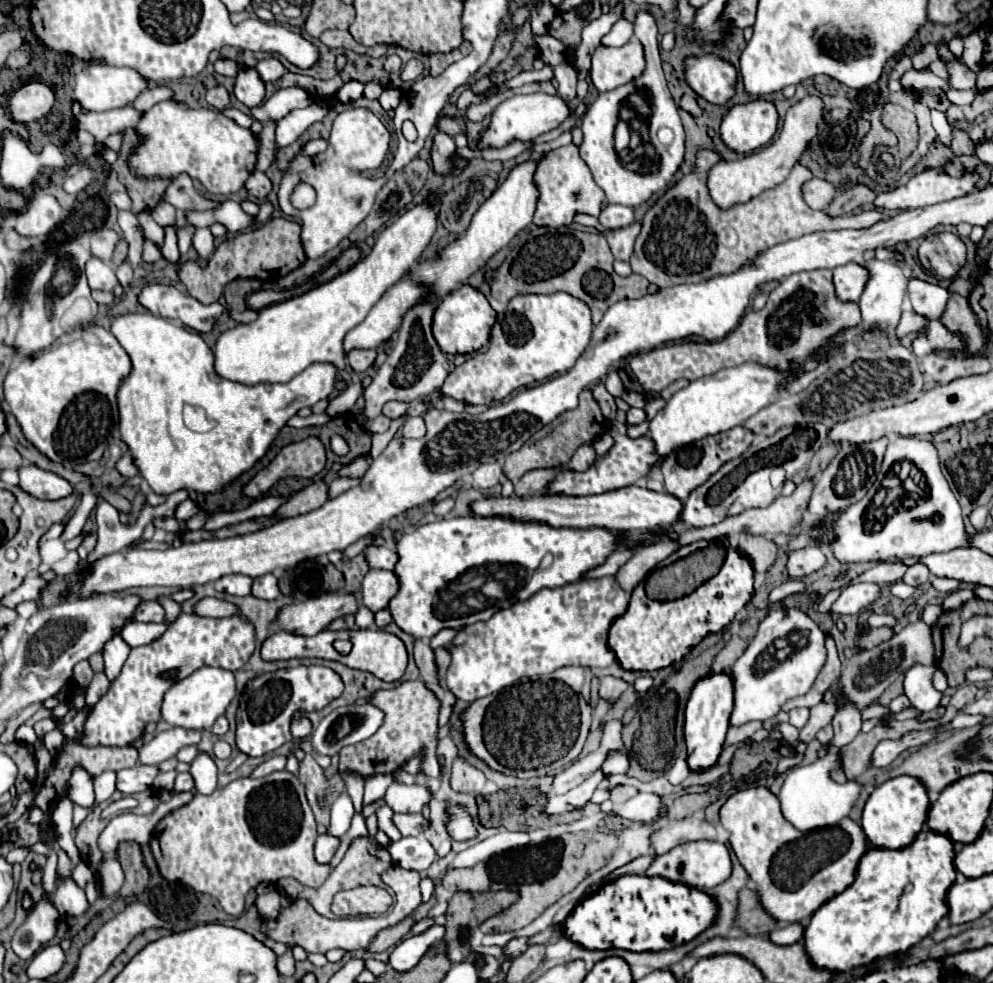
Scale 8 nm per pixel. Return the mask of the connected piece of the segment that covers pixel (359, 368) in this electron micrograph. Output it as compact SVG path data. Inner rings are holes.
M355 349L353 353L347 355L347 361L353 367L353 371L363 373L363 371L367 371L375 363L375 357L377 357L377 351L367 351L367 349L359 351L359 349Z

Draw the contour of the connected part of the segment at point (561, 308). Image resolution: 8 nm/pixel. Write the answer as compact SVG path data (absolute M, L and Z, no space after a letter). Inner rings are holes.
M569 293L517 295L509 301L501 327L491 331L487 351L477 353L463 365L455 367L445 379L441 395L473 405L501 401L519 387L569 371L589 345L591 331L593 321L589 305ZM521 317L529 321L531 331L521 331Z

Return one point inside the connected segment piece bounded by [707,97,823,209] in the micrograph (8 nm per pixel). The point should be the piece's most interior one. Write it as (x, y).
(730, 182)

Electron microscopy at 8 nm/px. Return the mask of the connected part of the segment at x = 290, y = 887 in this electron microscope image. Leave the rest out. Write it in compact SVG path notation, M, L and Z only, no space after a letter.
M367 835L367 837L359 837L359 839L355 839L355 841L351 843L351 847L347 849L343 861L331 871L331 875L327 877L327 881L325 881L321 887L309 889L309 887L303 887L301 883L297 883L297 881L293 881L293 879L279 879L279 881L277 881L277 889L279 889L279 891L283 889L291 899L305 899L305 901L309 901L309 903L313 905L313 909L315 909L319 915L333 919L335 915L331 913L329 907L331 907L333 895L335 895L337 891L345 889L347 885L351 885L351 887L359 887L359 885L381 885L381 887L385 887L385 883L381 881L381 873L383 873L385 869L389 869L391 865L393 865L393 859L391 859L391 855L389 855L389 849L387 849L385 845L373 841L373 839Z

